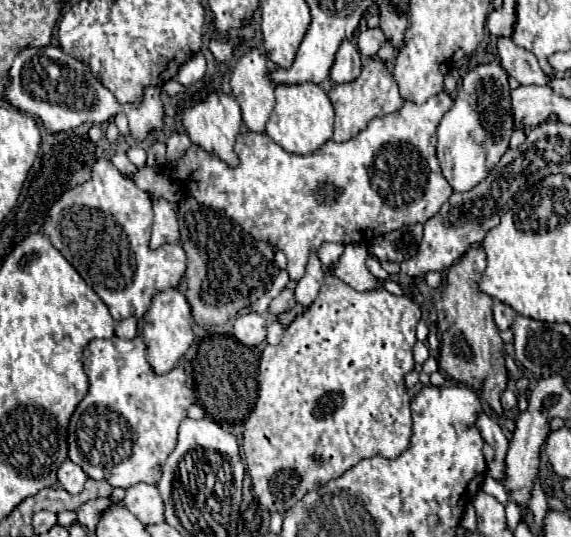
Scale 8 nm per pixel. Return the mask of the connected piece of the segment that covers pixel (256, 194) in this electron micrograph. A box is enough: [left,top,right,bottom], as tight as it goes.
[173,92,453,280]

